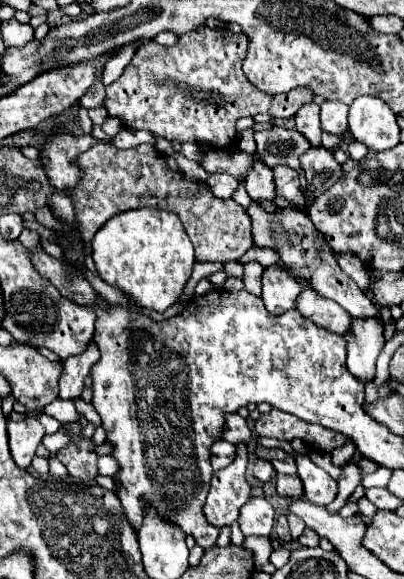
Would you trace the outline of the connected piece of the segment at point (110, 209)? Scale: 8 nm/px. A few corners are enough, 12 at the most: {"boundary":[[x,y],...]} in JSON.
{"boundary":[[95,144],[69,192],[85,242],[133,208],[169,210],[197,262],[239,260],[249,214],[169,170],[153,144]]}

